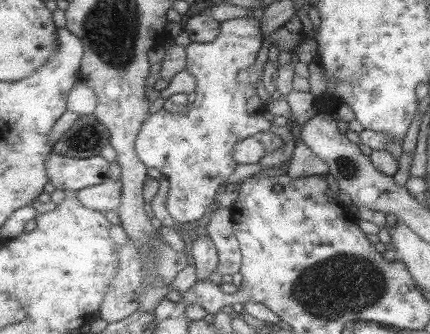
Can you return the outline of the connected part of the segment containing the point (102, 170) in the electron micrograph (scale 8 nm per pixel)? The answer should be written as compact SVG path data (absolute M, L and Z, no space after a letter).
M53 153L47 161L50 182L65 192L77 192L111 178L111 161L107 157L75 158Z

